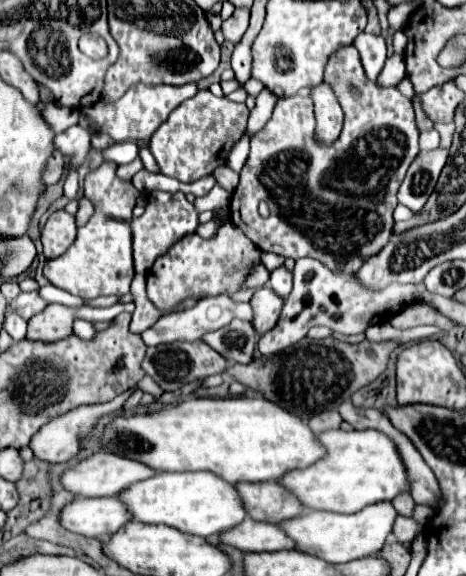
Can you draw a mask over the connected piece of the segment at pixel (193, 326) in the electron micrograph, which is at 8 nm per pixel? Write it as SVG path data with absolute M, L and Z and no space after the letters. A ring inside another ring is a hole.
M218 295L218 297L208 297L208 299L200 299L192 309L182 311L182 313L170 313L160 317L150 329L146 329L142 333L142 341L146 345L160 345L160 343L172 343L172 341L196 341L202 335L206 335L208 331L216 331L224 325L228 325L232 319L246 319L252 321L252 307L250 303L236 303L226 295Z

